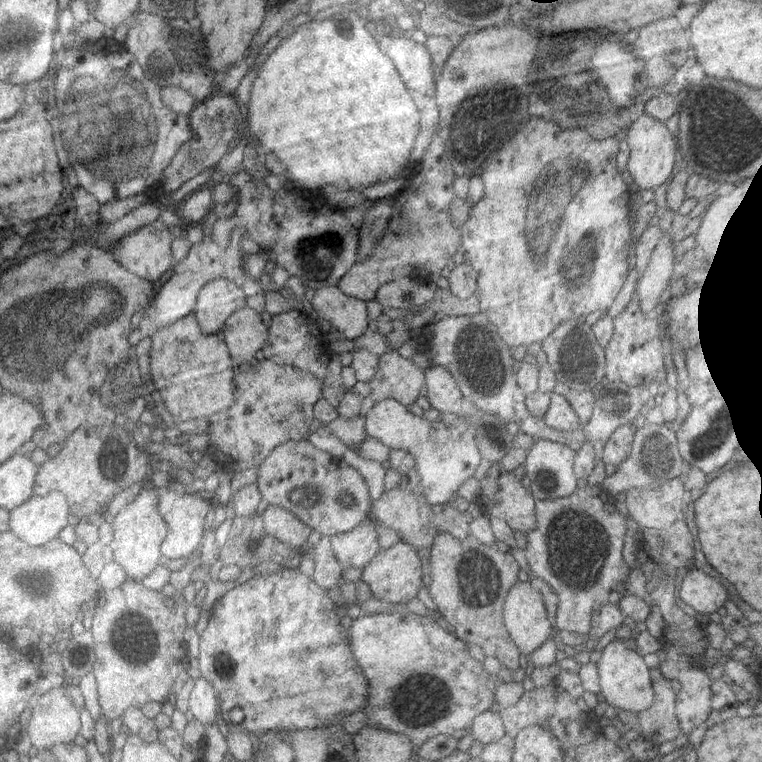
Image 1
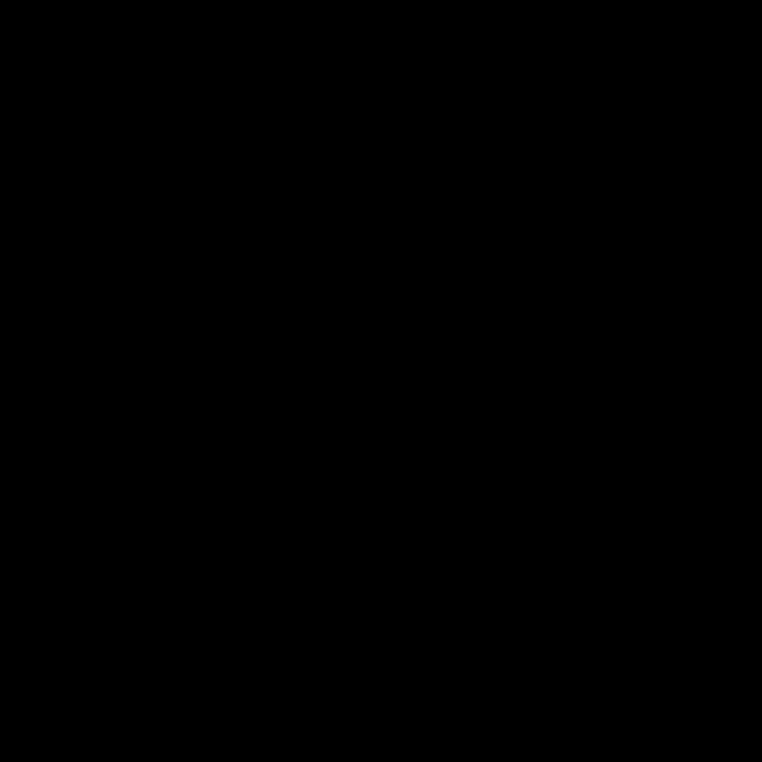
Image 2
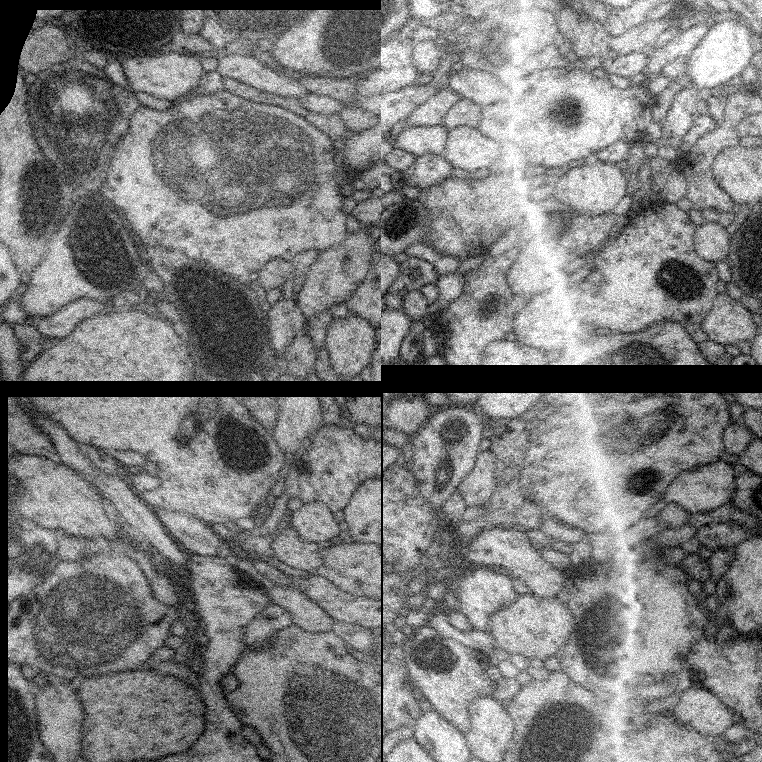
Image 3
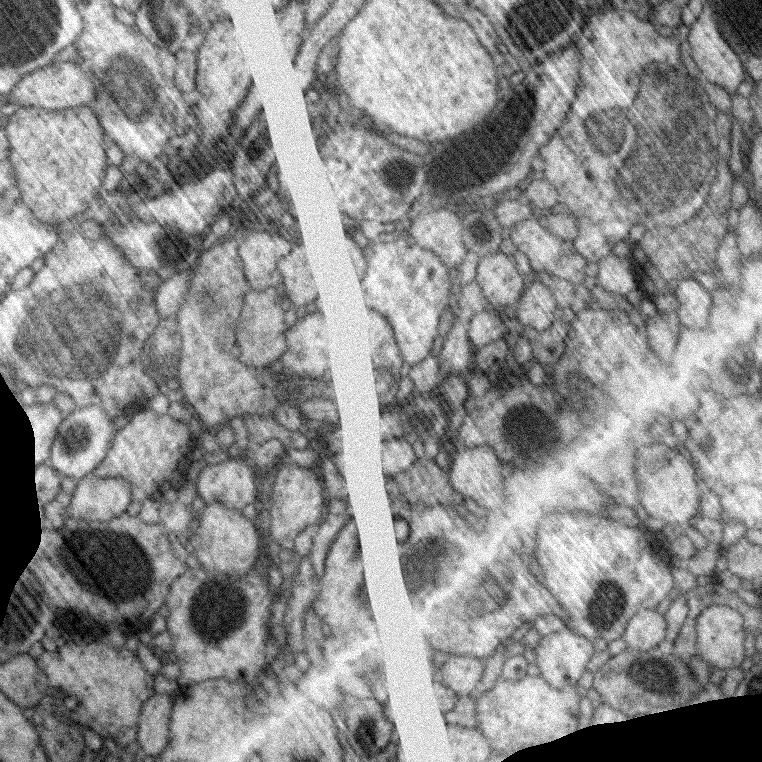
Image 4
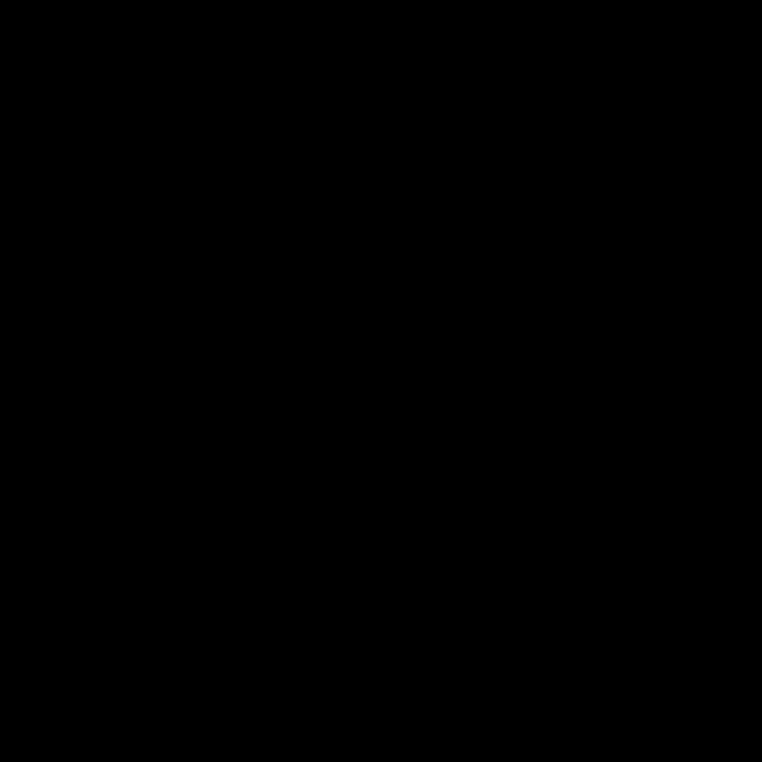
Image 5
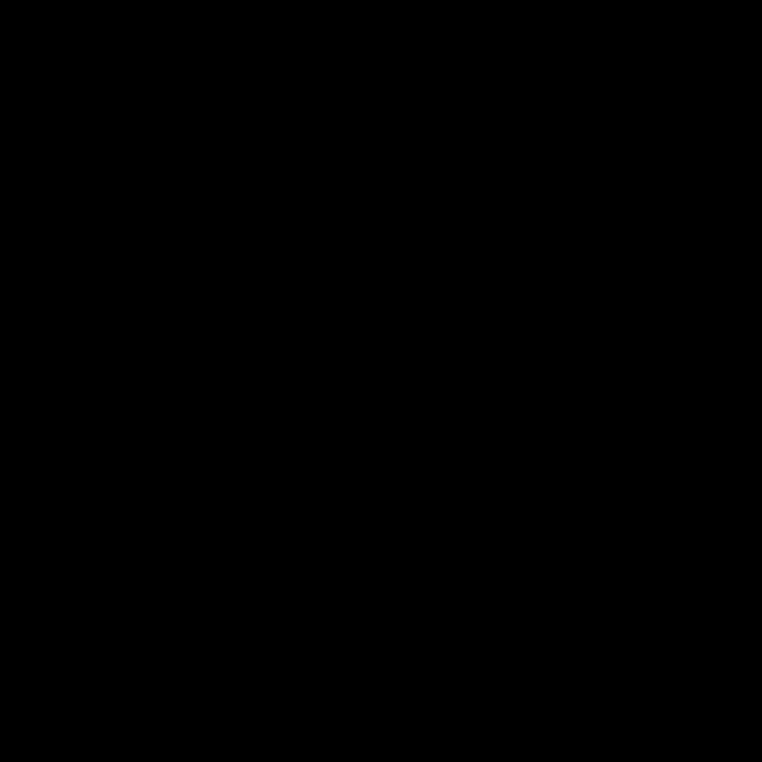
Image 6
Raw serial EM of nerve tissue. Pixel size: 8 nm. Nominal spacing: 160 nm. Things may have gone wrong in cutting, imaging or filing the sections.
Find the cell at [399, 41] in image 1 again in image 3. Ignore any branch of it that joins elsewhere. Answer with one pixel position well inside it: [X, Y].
[52, 327]

